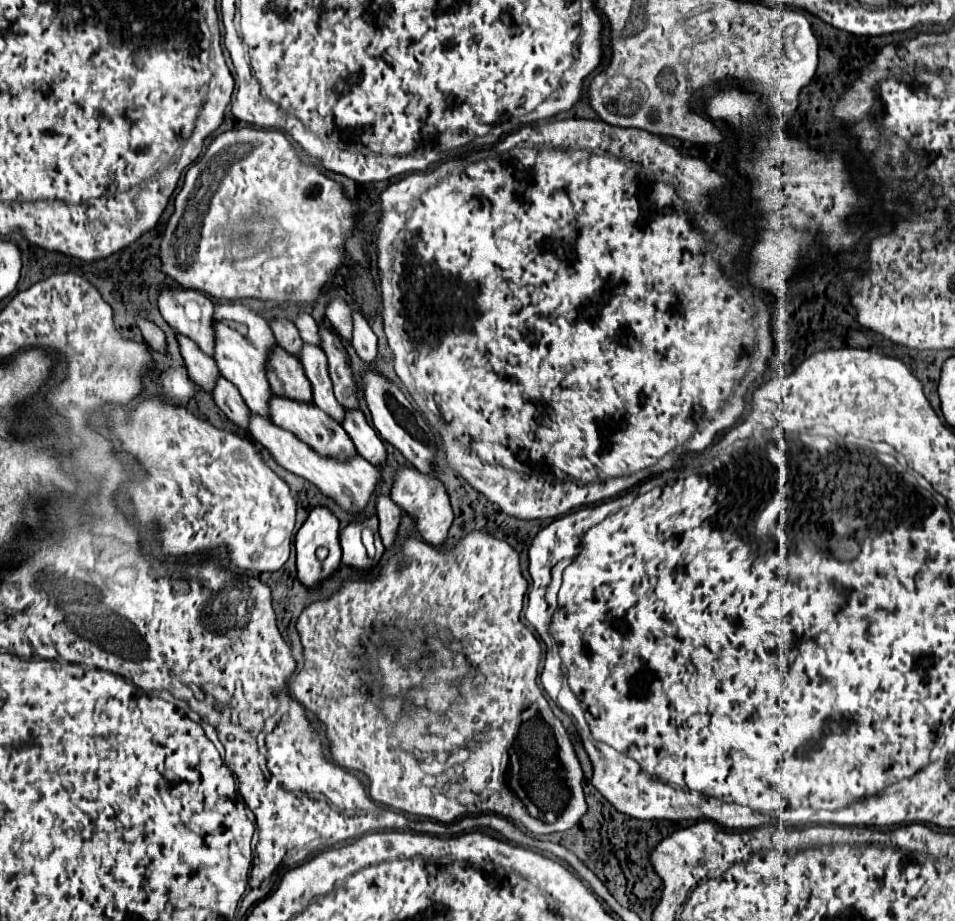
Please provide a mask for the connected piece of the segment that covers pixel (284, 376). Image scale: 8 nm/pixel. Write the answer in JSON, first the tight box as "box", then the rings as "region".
{"box":[267,344,311,402],"region":[[[275,344],[269,354],[267,380],[275,394],[311,402],[311,386],[299,358],[283,350],[279,344]]]}

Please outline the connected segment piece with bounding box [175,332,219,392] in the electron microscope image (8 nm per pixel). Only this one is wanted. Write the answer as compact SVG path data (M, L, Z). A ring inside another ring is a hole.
M175 332L175 338L181 348L181 356L185 358L185 366L189 370L189 378L197 382L203 390L211 392L215 378L219 376L219 370L215 366L215 360L209 354L203 354L203 350L187 336Z

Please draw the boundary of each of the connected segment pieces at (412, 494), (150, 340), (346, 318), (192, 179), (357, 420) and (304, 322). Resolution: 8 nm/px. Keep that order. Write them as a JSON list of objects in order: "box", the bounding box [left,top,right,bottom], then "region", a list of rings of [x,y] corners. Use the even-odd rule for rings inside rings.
[{"box":[391,464,453,544],"region":[[[411,464],[401,466],[393,476],[393,488],[391,488],[391,500],[403,508],[405,512],[411,512],[417,520],[417,530],[429,544],[441,544],[447,538],[447,530],[453,522],[453,512],[449,504],[447,490],[435,474],[419,474],[419,470]]]},{"box":[135,316,165,350],"region":[[[135,316],[135,324],[141,330],[145,342],[155,348],[155,350],[165,350],[165,334],[151,322],[151,320],[143,320],[141,316]]]},{"box":[327,296,351,340],"region":[[[339,296],[329,298],[329,302],[327,302],[327,318],[329,318],[333,330],[341,338],[351,340],[351,308],[343,298],[339,298]]]},{"box":[161,126,355,304],"region":[[[245,126],[245,128],[233,128],[227,130],[219,136],[215,136],[211,140],[211,144],[207,146],[205,154],[187,170],[185,174],[185,184],[181,188],[181,192],[175,198],[175,212],[169,218],[167,230],[163,234],[163,242],[161,242],[161,268],[165,274],[169,274],[173,280],[177,280],[183,288],[193,288],[199,292],[205,292],[207,296],[213,296],[217,300],[235,300],[235,298],[261,298],[261,300],[275,300],[277,304],[303,304],[303,302],[313,302],[319,296],[321,286],[331,280],[331,274],[341,266],[343,262],[343,246],[345,246],[345,236],[353,232],[353,220],[355,216],[355,208],[353,204],[345,198],[343,190],[339,184],[335,184],[333,180],[329,180],[327,176],[323,176],[317,168],[303,164],[293,146],[289,144],[289,140],[285,138],[283,132],[279,130],[265,130],[265,128],[255,128],[255,126]],[[235,262],[255,262],[257,268],[235,268]]]},{"box":[341,408,385,466],"region":[[[347,408],[341,426],[353,440],[357,452],[363,454],[363,458],[367,458],[373,466],[381,466],[385,462],[385,446],[379,434],[367,424],[365,414],[359,408]]]},{"box":[293,314,319,344],"region":[[[297,314],[293,318],[293,324],[297,326],[303,342],[311,342],[311,344],[319,344],[319,334],[317,334],[317,322],[313,320],[311,314]]]}]

